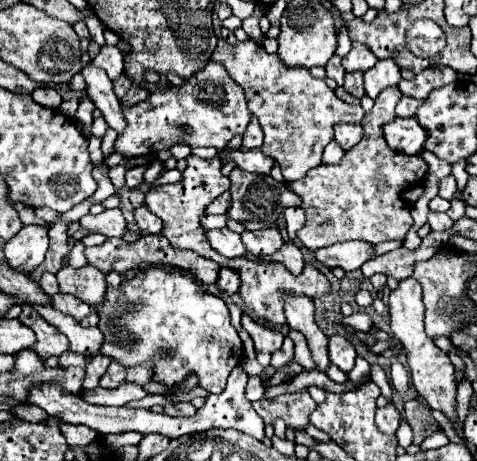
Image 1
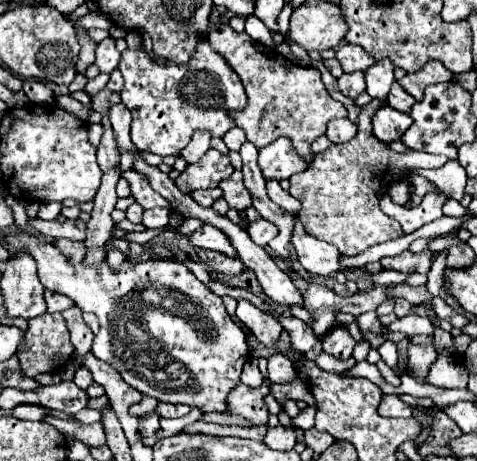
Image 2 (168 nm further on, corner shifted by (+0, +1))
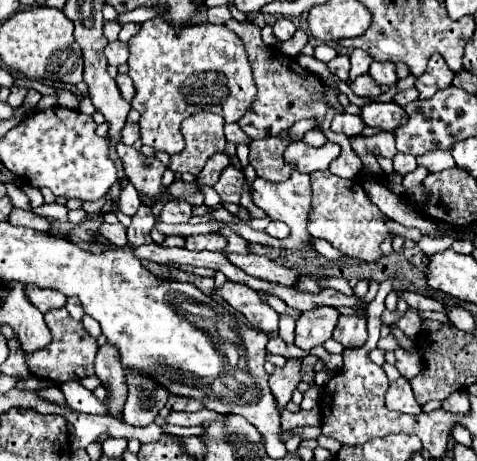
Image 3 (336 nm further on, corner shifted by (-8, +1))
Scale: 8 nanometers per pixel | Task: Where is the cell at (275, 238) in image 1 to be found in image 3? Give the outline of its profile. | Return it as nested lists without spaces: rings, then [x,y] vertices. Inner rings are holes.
[[[270,222],[268,228],[266,228],[266,234],[274,236],[274,238],[286,238],[290,234],[290,228],[284,224],[284,222]]]

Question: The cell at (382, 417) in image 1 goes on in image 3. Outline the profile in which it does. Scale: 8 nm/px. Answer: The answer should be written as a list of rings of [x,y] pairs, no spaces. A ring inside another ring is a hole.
[[[404,376],[390,382],[390,388],[386,392],[386,406],[390,410],[404,412],[404,414],[420,414],[422,412],[420,404],[414,400],[412,386]]]

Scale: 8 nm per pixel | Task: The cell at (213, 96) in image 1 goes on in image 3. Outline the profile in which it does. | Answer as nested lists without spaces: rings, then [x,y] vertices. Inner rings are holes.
[[[156,16],[142,24],[140,32],[128,42],[128,46],[130,46],[128,74],[134,80],[134,88],[136,88],[136,96],[130,104],[140,112],[142,142],[152,146],[154,150],[178,154],[184,148],[184,140],[180,136],[180,124],[184,118],[196,112],[212,112],[212,114],[220,114],[226,122],[238,122],[240,116],[244,116],[244,112],[252,104],[256,86],[252,78],[252,68],[248,64],[248,54],[244,50],[242,40],[226,26],[200,22],[200,24],[184,24],[180,28],[174,28],[168,18]]]

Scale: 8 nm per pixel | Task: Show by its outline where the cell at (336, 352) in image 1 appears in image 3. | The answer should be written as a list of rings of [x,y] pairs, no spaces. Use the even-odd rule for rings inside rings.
[[[358,314],[352,316],[340,316],[338,324],[334,328],[334,340],[338,340],[344,348],[360,348],[368,340],[366,320]]]

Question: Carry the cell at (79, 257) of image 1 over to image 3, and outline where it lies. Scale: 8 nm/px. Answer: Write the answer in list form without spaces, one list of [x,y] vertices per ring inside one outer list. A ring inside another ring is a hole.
[[[116,222],[116,224],[102,224],[100,234],[106,236],[116,246],[124,246],[128,242],[126,240],[126,228],[120,222]]]

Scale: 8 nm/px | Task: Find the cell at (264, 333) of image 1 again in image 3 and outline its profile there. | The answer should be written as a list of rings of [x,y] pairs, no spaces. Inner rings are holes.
[[[226,282],[224,286],[216,288],[216,294],[228,302],[236,312],[244,314],[252,328],[264,332],[264,334],[276,334],[278,332],[278,312],[268,306],[254,290]]]

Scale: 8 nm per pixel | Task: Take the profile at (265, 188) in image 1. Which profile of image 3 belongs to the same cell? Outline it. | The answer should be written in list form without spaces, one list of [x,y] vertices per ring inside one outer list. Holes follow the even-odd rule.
[[[226,166],[226,168],[222,170],[218,182],[214,184],[214,190],[216,190],[218,196],[222,198],[222,202],[240,204],[242,178],[244,178],[244,174],[242,174],[240,170],[236,170],[234,166]]]

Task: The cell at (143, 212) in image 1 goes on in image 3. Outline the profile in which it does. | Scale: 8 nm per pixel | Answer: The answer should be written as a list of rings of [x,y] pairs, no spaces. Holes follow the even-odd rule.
[[[170,200],[162,208],[162,222],[166,224],[182,224],[188,222],[192,216],[192,206],[186,200]]]

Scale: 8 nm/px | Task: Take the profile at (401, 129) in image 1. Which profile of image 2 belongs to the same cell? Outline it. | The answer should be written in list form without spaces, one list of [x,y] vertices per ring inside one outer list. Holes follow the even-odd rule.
[[[390,106],[386,108],[380,108],[380,112],[376,112],[376,116],[372,118],[372,126],[374,126],[374,136],[384,142],[384,144],[390,144],[390,142],[396,142],[404,136],[404,132],[412,126],[412,118],[404,112],[398,112]]]

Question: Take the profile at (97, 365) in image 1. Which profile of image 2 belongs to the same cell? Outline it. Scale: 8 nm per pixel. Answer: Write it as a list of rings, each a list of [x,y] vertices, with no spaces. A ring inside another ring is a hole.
[[[84,366],[84,368],[78,368],[76,370],[76,376],[74,376],[74,382],[80,386],[80,388],[88,388],[92,382],[94,382],[94,378],[92,378],[92,372]]]

